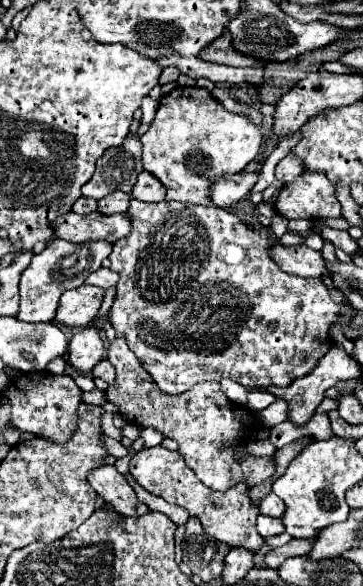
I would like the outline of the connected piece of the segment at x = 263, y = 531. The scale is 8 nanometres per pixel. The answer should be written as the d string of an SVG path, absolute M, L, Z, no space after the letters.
M259 516L257 518L257 530L263 538L269 538L269 536L277 536L277 534L283 534L285 532L285 526L283 526L283 520L281 518L271 518L271 516Z

